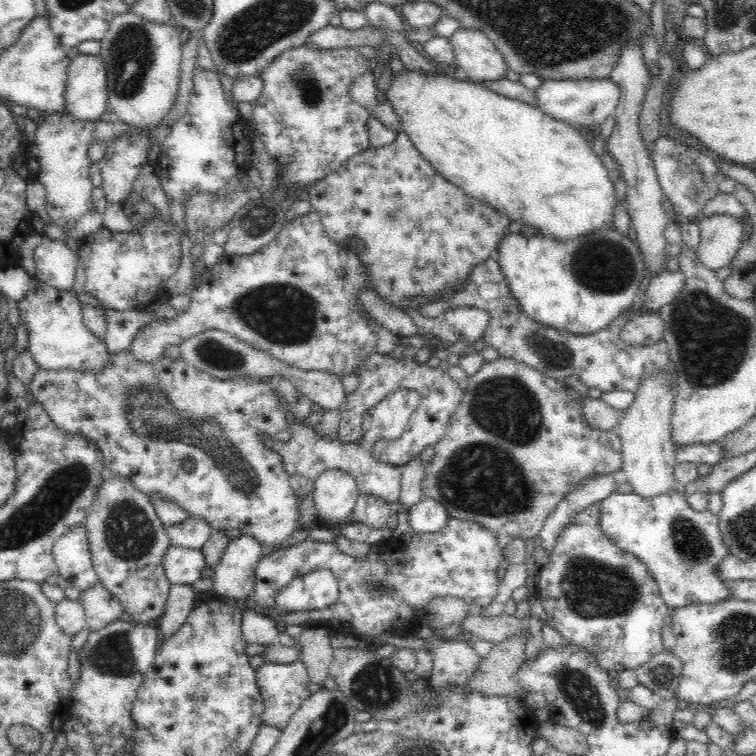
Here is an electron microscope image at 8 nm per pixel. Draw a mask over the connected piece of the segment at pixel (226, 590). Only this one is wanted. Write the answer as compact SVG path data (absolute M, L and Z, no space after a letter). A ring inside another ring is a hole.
M246 534L228 542L222 558L214 566L213 590L220 599L242 602L254 592L254 570L263 548L262 543Z

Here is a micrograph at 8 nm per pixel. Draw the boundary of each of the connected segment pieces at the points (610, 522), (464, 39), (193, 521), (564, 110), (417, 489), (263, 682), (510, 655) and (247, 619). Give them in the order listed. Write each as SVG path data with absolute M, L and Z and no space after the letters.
M679 487L674 492L648 498L634 492L620 494L614 491L599 502L600 529L606 533L606 537L610 537L616 543L616 546L637 556L648 567L658 583L661 597L670 609L688 606L690 603L716 604L720 600L736 599L736 595L726 585L728 582L724 582L718 575L718 564L730 555L720 533L718 513L713 514L709 509L694 510L688 506L686 498L684 490Z
M460 27L450 39L450 45L452 45L452 51L454 51L454 64L460 68L460 73L467 77L469 80L488 81L490 80L502 80L505 78L506 72L508 72L508 65L506 60L500 54L500 51L496 49L496 45L483 33L474 29L468 29Z
M189 515L188 520L167 526L166 532L172 546L200 550L207 543L212 529L203 518Z
M610 78L580 80L548 80L534 90L538 109L553 119L570 125L599 126L606 118L614 115L620 100L620 87Z
M419 456L403 465L399 501L400 507L406 511L424 498L422 493L424 467L424 462L421 462Z
M298 659L290 664L282 664L266 661L255 669L256 683L260 688L264 700L264 713L262 714L262 723L266 726L272 726L280 730L288 725L292 720L292 714L298 712L304 700L311 696L308 686L311 685L305 664Z
M512 635L494 643L490 652L476 668L474 676L464 686L465 692L480 692L485 696L514 696L522 699L527 692L516 683L515 674L525 660L524 635Z
M244 609L242 616L242 634L248 644L270 645L277 641L278 628L266 615L256 610Z

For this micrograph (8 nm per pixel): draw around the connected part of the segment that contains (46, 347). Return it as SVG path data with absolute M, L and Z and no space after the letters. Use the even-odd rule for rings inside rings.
M40 284L36 290L26 292L26 296L17 303L20 310L20 321L26 323L28 327L28 343L27 349L34 357L39 368L46 370L84 370L99 371L109 359L105 338L98 338L83 323L81 303L76 299L72 292L61 291L46 284Z

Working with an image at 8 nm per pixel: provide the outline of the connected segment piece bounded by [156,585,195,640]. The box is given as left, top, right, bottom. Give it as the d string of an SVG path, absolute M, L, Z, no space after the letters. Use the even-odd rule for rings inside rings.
M171 585L165 611L159 618L160 625L156 626L163 640L172 636L186 622L194 608L194 593L192 585Z

